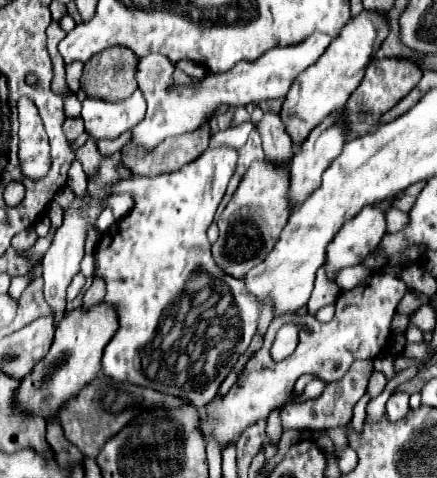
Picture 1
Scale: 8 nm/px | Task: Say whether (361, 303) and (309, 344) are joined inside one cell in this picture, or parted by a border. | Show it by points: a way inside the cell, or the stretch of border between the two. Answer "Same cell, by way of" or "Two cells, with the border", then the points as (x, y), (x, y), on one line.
Same cell, by way of (361, 320)

